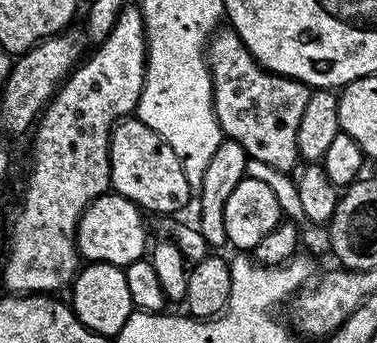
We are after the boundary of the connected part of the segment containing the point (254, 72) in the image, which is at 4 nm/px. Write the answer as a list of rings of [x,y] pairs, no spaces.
[[[219,29],[209,39],[208,49],[205,51],[206,65],[209,67],[211,84],[213,86],[214,110],[218,117],[219,128],[229,141],[240,144],[244,148],[247,159],[263,162],[271,171],[278,171],[289,175],[294,165],[299,165],[298,129],[300,120],[304,116],[304,108],[308,108],[311,87],[305,86],[295,78],[285,78],[283,74],[271,74],[259,66],[250,50],[240,40],[234,29]]]

